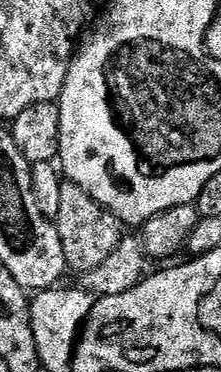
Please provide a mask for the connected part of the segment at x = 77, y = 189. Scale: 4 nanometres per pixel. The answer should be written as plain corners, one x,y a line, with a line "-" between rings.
63,181
58,190
58,218
56,225
60,232
60,244
64,244
66,265
71,271
85,272
104,264
112,252
116,252
116,244
124,236
124,223
108,208
104,208
91,196
79,182

